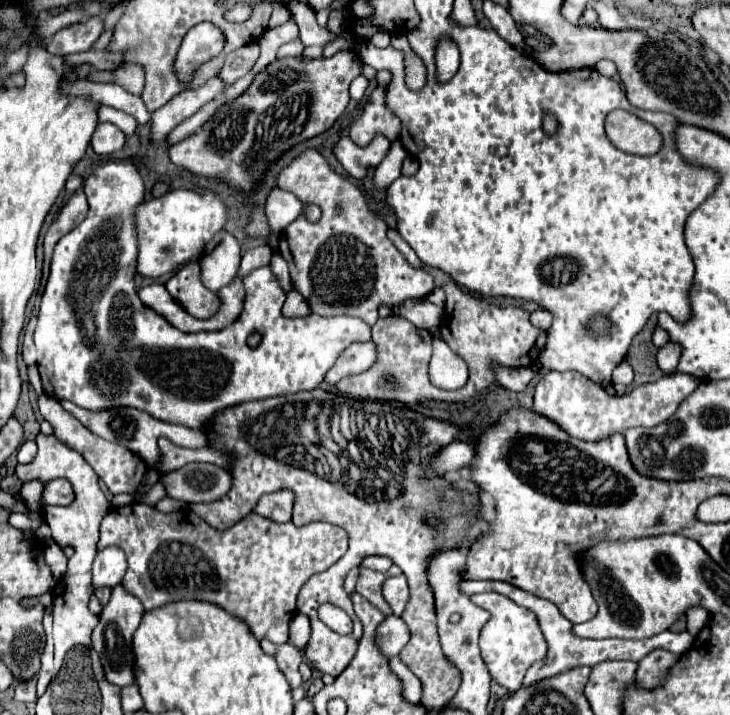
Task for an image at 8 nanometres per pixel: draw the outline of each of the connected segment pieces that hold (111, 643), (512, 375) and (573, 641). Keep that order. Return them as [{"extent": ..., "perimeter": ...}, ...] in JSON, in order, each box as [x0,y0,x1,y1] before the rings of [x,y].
[{"extent":[92,584,144,688],"perimeter":[[[120,584],[112,590],[112,598],[110,598],[108,606],[102,610],[100,624],[96,626],[96,630],[92,634],[92,646],[100,656],[106,680],[116,686],[122,686],[122,688],[136,684],[132,636],[134,636],[136,628],[140,626],[142,616],[144,616],[144,610],[142,610],[142,604],[138,602],[138,598],[134,598],[132,594],[126,594],[126,590],[122,590],[122,584]]]},{"extent":[496,365,538,392],"perimeter":[[[535,365],[520,367],[520,368],[496,368],[496,378],[498,378],[498,384],[502,384],[504,388],[508,390],[514,390],[514,392],[524,392],[530,378],[533,378],[537,373],[538,368]]]},{"extent":[458,580,694,686],"perimeter":[[[464,580],[458,584],[460,592],[466,594],[466,596],[472,596],[472,594],[478,594],[478,592],[498,592],[498,594],[504,594],[508,596],[510,600],[518,602],[520,606],[532,610],[538,618],[538,624],[540,624],[540,630],[546,638],[546,644],[548,644],[548,654],[542,662],[536,662],[530,666],[530,670],[526,672],[526,678],[524,678],[524,684],[528,686],[530,682],[538,682],[538,678],[550,678],[554,674],[560,674],[562,670],[570,670],[574,666],[594,666],[598,662],[604,662],[604,660],[640,660],[642,656],[646,656],[650,650],[654,648],[664,648],[668,652],[674,652],[674,654],[680,654],[682,650],[688,650],[694,642],[694,636],[688,634],[688,632],[680,632],[680,634],[674,634],[670,630],[650,638],[650,640],[586,640],[586,638],[578,638],[574,632],[572,632],[572,622],[566,620],[562,616],[562,612],[558,610],[558,606],[554,606],[550,600],[542,600],[522,588],[516,588],[508,582],[494,582],[494,580]]]}]

